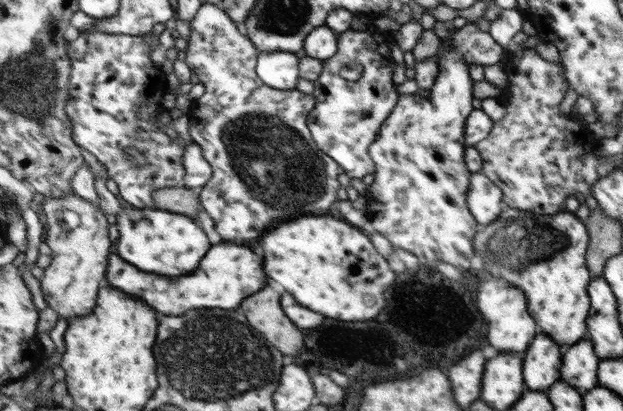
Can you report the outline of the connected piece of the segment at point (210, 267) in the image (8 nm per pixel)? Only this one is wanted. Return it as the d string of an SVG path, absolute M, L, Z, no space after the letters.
M216 244L210 254L206 254L206 262L190 274L190 276L178 276L178 278L168 278L160 274L148 274L138 270L134 264L126 262L118 254L110 256L110 270L106 271L106 276L110 272L110 282L112 286L118 286L120 290L126 290L126 294L138 294L144 302L150 302L158 312L164 314L184 314L188 310L196 308L222 308L222 310L234 310L244 296L254 294L258 288L264 286L264 272L262 272L262 258L256 256L252 250L236 244Z

